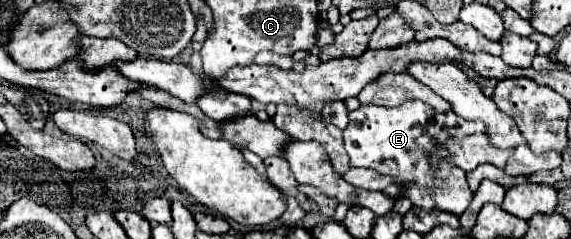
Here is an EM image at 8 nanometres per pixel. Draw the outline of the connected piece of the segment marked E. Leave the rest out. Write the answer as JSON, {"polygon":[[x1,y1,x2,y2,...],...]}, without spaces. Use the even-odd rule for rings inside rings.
{"polygon":[[408,100,406,104,400,104,396,108,386,108,386,106,360,106,358,110,348,114,348,126,344,130,344,148,350,156,350,166,360,166,360,168,370,168,376,170,384,176,392,176,398,180,400,186,410,186,418,184,430,192,434,198,440,192,440,180,436,178,436,170,440,162,450,162,452,154,450,148,446,146,450,140,462,140,472,134,484,134,486,124,476,122,476,120,466,120,458,116,456,112,438,112,432,106,424,104,422,100]]}

